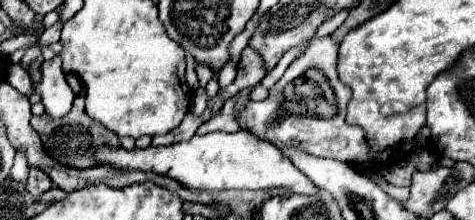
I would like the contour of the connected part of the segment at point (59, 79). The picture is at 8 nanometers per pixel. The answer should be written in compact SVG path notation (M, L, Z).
M55 56L49 62L43 62L43 78L39 84L35 84L35 92L39 92L41 102L45 104L45 112L51 118L61 118L71 110L71 104L75 100L75 94L71 86L65 80L61 58Z

